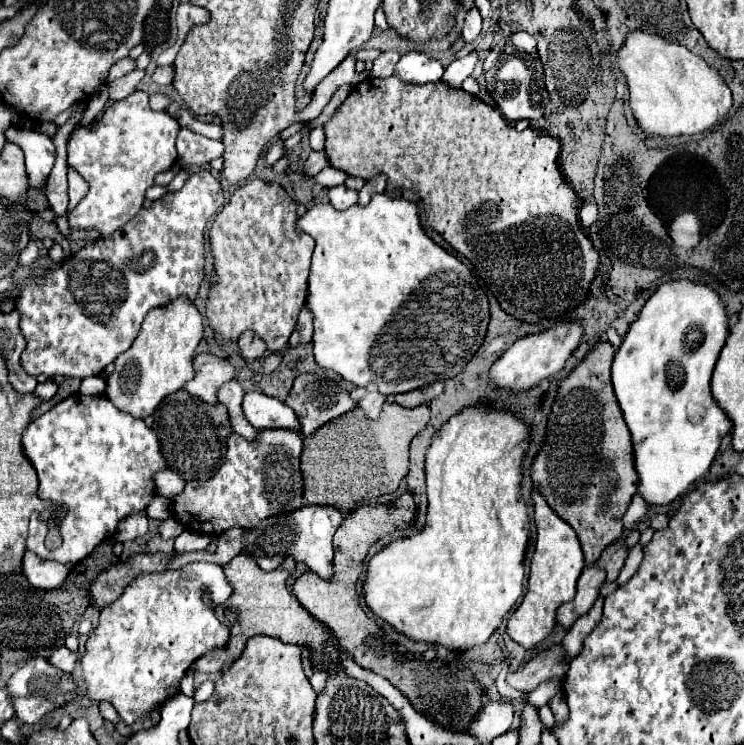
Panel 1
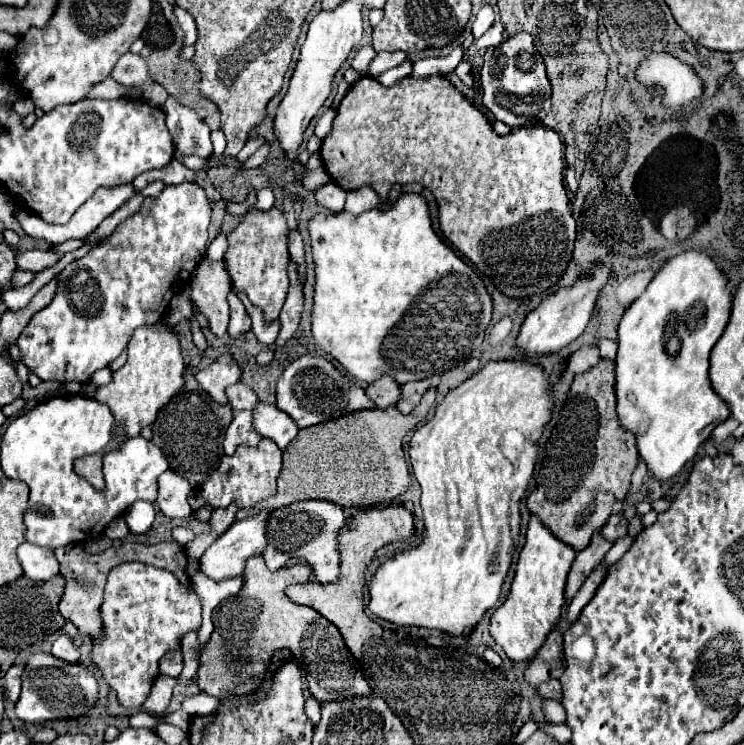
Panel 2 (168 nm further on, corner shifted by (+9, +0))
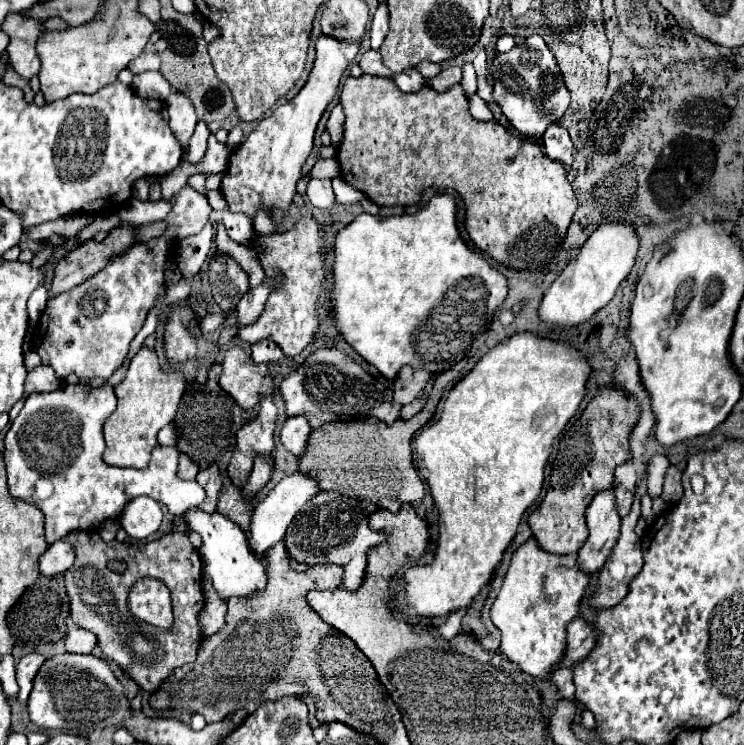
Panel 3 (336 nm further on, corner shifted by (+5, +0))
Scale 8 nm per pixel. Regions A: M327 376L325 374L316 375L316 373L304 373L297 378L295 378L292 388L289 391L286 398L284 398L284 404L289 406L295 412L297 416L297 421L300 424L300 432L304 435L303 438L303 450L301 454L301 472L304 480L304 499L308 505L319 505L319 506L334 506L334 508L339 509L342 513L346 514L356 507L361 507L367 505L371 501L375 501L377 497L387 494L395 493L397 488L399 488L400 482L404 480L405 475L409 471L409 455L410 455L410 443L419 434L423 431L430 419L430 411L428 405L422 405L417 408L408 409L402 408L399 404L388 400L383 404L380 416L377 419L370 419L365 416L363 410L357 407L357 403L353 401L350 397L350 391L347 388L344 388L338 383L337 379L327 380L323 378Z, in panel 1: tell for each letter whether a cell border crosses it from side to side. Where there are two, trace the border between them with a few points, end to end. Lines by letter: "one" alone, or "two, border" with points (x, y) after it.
A: two, border (356, 407), (329, 420), (309, 435), (304, 436)

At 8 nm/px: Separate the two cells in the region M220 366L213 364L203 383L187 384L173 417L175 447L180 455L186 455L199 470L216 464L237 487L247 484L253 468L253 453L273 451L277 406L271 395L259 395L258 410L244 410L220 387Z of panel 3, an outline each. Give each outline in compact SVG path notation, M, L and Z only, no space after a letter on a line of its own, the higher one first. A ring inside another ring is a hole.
M213 364L203 383L187 384L173 417L175 447L180 455L186 455L199 470L206 470L208 466L216 464L223 473L227 471L227 464L231 460L235 436L242 426L257 416L258 410L244 410L235 404L232 397L220 387L218 380L220 366Z
M259 395L260 411L253 420L246 422L235 436L231 460L225 472L237 487L247 484L253 468L253 453L273 451L274 429L277 419L277 406L271 395Z

